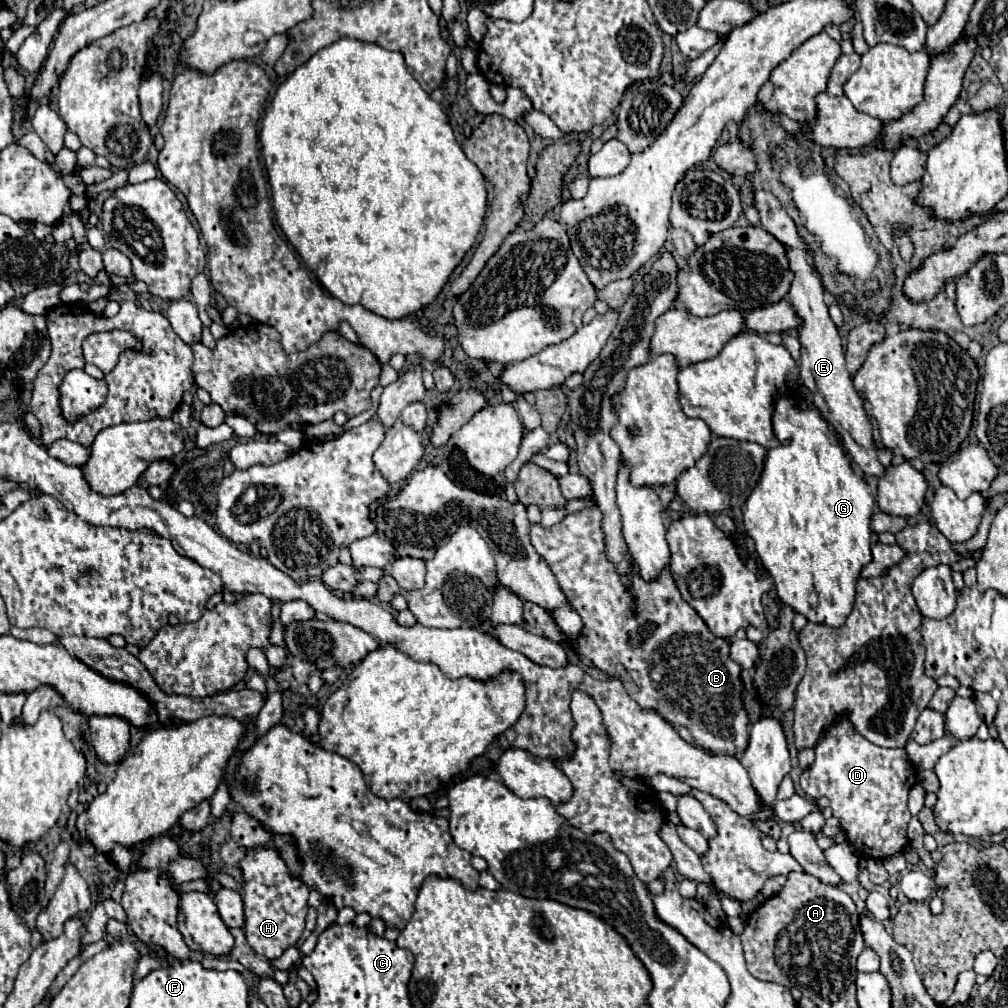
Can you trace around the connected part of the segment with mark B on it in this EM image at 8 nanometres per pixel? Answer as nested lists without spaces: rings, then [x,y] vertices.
[[[592,506],[568,514],[562,522],[550,528],[534,524],[530,530],[532,546],[546,560],[560,588],[568,596],[570,606],[584,620],[584,636],[572,642],[582,662],[596,666],[608,676],[618,676],[624,682],[628,694],[642,708],[654,708],[660,712],[660,716],[664,716],[664,720],[668,720],[690,744],[708,748],[710,752],[736,754],[744,750],[748,744],[748,718],[740,698],[740,666],[728,658],[728,642],[712,636],[704,620],[696,616],[696,610],[682,600],[670,570],[664,570],[656,582],[644,582],[640,576],[636,576],[634,586],[624,590],[614,564],[606,558],[600,522],[602,512],[598,506]]]

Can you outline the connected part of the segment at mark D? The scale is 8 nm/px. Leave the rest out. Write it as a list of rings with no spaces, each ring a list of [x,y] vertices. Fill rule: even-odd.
[[[846,720],[828,728],[828,736],[816,746],[814,764],[802,772],[800,786],[810,798],[826,796],[834,816],[840,820],[848,842],[862,858],[888,858],[908,844],[906,826],[910,822],[908,792],[916,784],[916,770],[906,750],[886,750],[868,744],[852,732]]]

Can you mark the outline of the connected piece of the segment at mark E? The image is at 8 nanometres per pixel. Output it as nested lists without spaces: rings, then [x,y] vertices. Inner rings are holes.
[[[754,190],[754,206],[760,212],[762,228],[772,234],[778,242],[784,244],[786,254],[788,254],[788,264],[790,272],[794,274],[790,292],[786,300],[792,304],[796,310],[798,318],[802,324],[798,326],[798,338],[802,344],[802,358],[800,358],[800,380],[810,392],[812,404],[822,412],[822,416],[834,426],[834,430],[842,436],[844,446],[852,458],[852,462],[864,472],[872,476],[882,476],[884,466],[878,462],[874,438],[872,438],[872,426],[870,420],[864,412],[864,402],[860,394],[852,386],[852,378],[844,366],[844,350],[842,350],[842,340],[838,334],[836,324],[832,322],[828,308],[824,304],[824,288],[820,284],[820,278],[816,276],[816,268],[812,264],[814,252],[810,246],[804,242],[804,238],[798,234],[794,220],[786,214],[782,208],[780,200],[772,196],[766,190]]]

